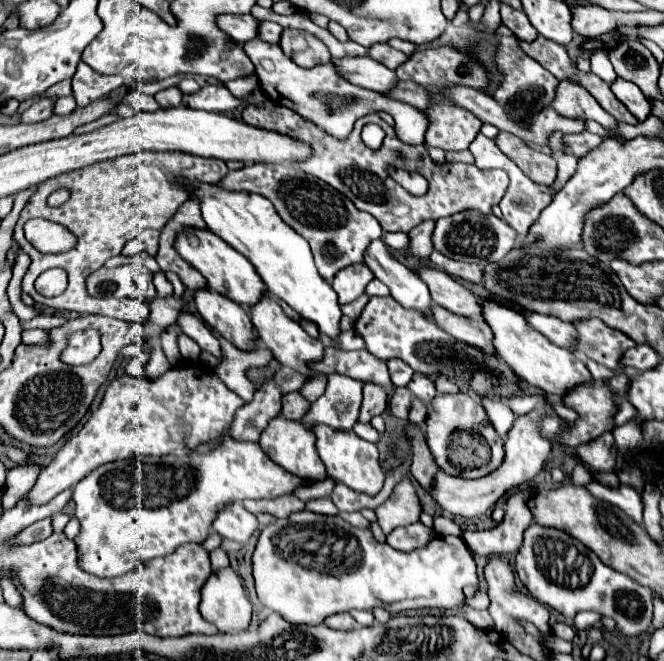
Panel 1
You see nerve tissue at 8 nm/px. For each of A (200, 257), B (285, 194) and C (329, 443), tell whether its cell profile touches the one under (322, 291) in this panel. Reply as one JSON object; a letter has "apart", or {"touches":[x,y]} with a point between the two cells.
{"A":{"touches":[242,255]},"B":{"touches":[282,221]},"C":"apart"}

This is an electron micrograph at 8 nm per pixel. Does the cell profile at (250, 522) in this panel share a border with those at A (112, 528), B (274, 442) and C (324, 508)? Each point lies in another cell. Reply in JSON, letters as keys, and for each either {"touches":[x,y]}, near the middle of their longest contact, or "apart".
{"A":{"touches":[221,509]},"B":"apart","C":"apart"}

